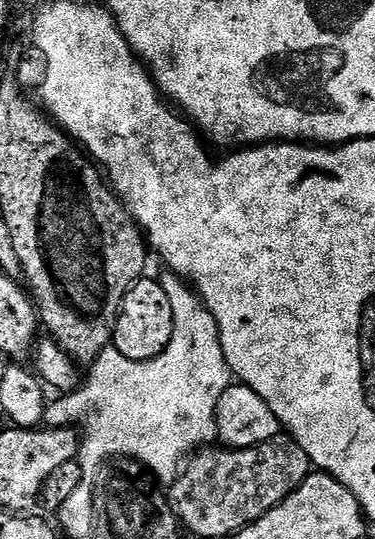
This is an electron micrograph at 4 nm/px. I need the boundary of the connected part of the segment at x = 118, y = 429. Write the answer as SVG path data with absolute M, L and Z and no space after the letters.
M171 272L165 275L162 281L166 296L170 296L170 308L174 312L174 332L168 347L145 362L130 362L115 348L104 350L87 367L86 381L82 388L65 393L57 397L60 398L57 402L49 401L45 405L43 425L48 428L66 428L76 424L72 422L84 422L79 457L85 463L104 464L113 458L135 458L157 483L171 484L176 481L176 475L189 455L217 439L218 400L222 400L222 392L226 392L234 375L224 359L218 324L204 307L199 293L185 279Z

